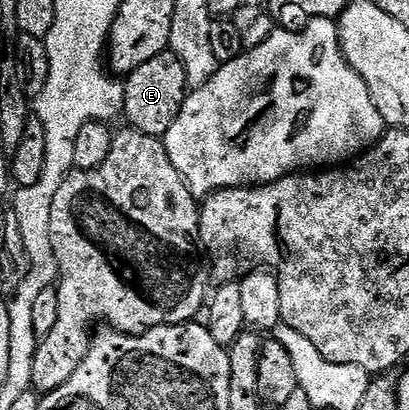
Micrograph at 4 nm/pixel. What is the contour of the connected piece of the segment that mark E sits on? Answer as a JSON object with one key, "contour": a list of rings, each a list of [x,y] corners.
{"contour":[[[169,50],[156,54],[156,58],[148,58],[148,62],[144,62],[144,66],[136,66],[136,70],[132,70],[130,75],[125,77],[124,102],[122,103],[125,123],[136,131],[149,136],[165,137],[167,130],[172,126],[172,122],[176,122],[187,95],[186,75],[180,58],[176,58],[174,53]]]}

